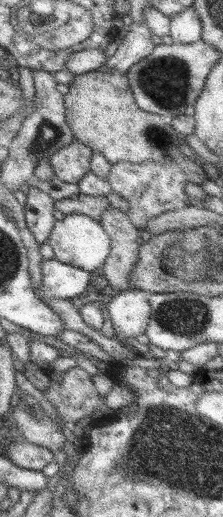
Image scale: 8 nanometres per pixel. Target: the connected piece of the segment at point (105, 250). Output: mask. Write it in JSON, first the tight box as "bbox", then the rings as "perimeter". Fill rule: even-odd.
{"bbox":[46,214,110,273],"perimeter":[[[67,214],[62,220],[56,221],[46,242],[53,249],[55,260],[89,273],[103,265],[110,252],[110,239],[104,228],[99,221],[84,214]]]}

